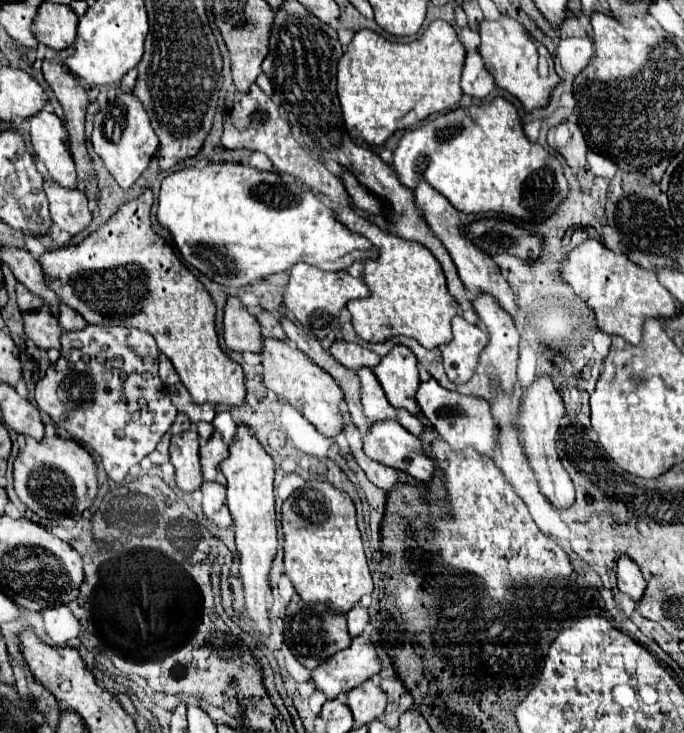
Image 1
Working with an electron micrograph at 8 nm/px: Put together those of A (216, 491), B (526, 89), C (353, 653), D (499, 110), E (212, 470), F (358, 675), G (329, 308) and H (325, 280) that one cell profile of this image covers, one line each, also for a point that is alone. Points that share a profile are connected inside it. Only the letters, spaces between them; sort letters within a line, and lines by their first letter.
A
B
C F
D
E
G H

